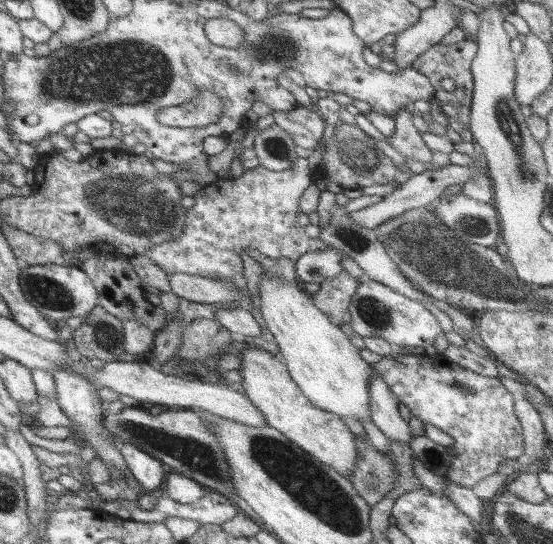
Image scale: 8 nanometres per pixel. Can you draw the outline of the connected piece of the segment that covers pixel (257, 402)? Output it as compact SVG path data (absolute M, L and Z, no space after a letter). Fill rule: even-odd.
M254 345L248 346L242 353L243 356L240 357L243 361L239 369L242 391L261 412L266 425L279 431L320 463L349 479L357 462L357 443L356 436L351 433L348 426L339 417L313 406L297 388L286 366L273 354Z

